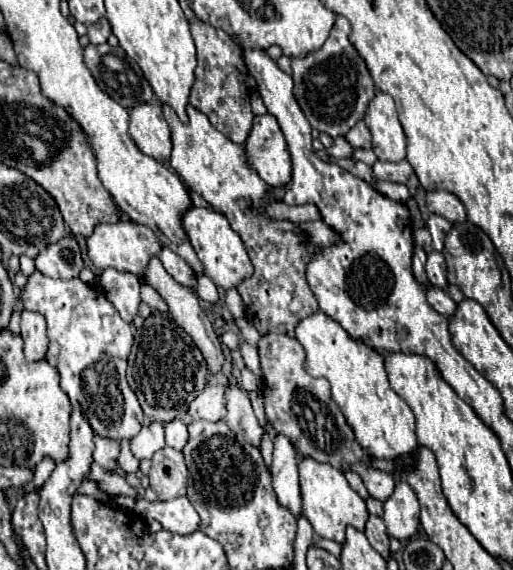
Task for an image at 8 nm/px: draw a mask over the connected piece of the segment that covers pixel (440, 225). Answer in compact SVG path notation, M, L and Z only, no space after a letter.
M431 215L431 217L429 217L427 229L431 231L435 251L441 251L441 249L443 249L443 239L445 239L445 235L449 233L451 227L453 227L453 223L449 223L449 221L447 221L445 217L441 217L441 215Z

